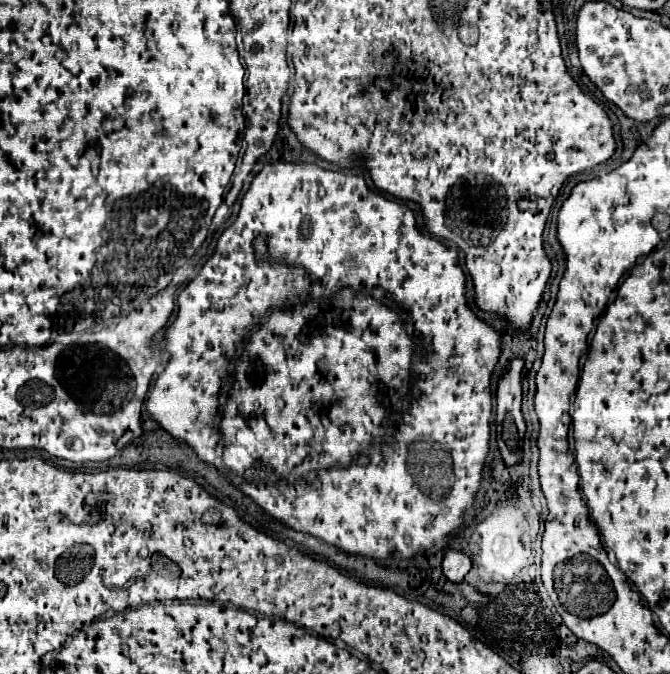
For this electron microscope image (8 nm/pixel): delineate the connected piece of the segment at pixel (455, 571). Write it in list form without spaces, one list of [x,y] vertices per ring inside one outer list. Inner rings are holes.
[[[446,550],[444,560],[442,560],[442,572],[450,582],[462,582],[464,576],[470,572],[472,562],[466,554],[456,552],[456,550]]]

